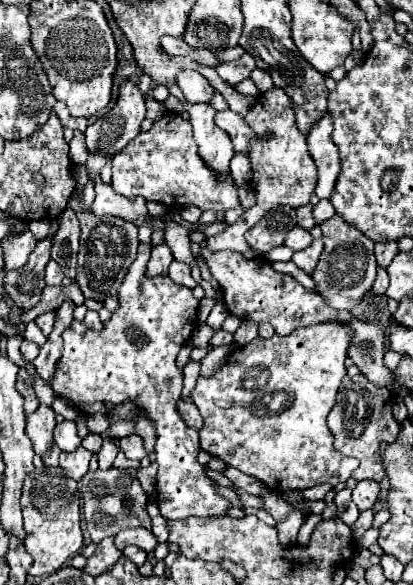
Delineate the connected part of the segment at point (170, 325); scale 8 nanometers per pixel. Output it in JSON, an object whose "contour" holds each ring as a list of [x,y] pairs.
{"contour":[[[140,244],[138,246],[138,258],[130,266],[130,272],[126,274],[122,288],[118,292],[120,308],[112,314],[110,322],[104,326],[102,332],[92,332],[82,322],[74,320],[70,328],[62,334],[64,336],[64,354],[56,364],[54,376],[52,376],[52,390],[58,396],[66,396],[78,410],[84,414],[108,414],[116,404],[132,400],[140,408],[148,412],[148,416],[156,422],[156,462],[158,462],[158,482],[156,482],[156,502],[160,508],[160,514],[166,520],[182,520],[188,516],[198,518],[220,518],[228,516],[228,510],[232,508],[228,498],[222,498],[218,494],[218,484],[206,474],[208,466],[202,466],[198,462],[198,432],[194,428],[188,428],[184,420],[178,416],[178,410],[174,408],[176,400],[182,392],[182,372],[176,368],[176,356],[180,348],[190,340],[194,328],[198,326],[196,314],[198,314],[198,300],[194,298],[192,290],[186,286],[176,284],[170,278],[146,278],[146,262],[148,262],[148,250],[152,246]]]}

